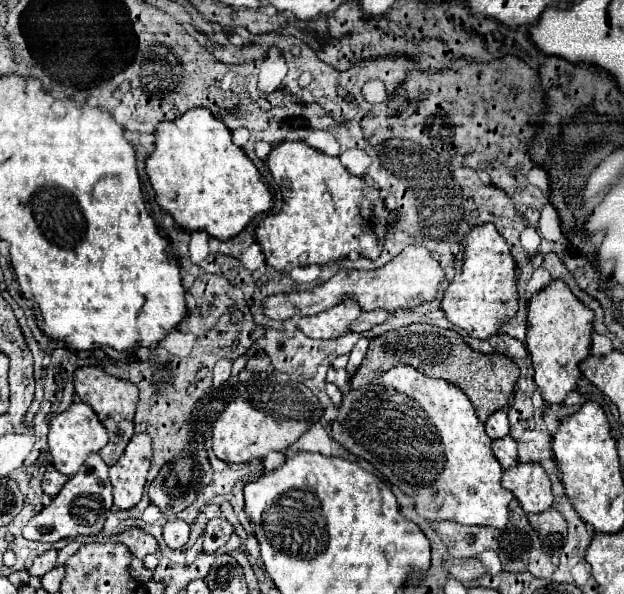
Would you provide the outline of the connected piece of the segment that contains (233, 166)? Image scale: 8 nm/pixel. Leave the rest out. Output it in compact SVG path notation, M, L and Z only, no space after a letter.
M192 108L174 122L164 122L156 130L156 148L146 160L146 172L156 192L156 202L172 214L178 226L188 232L204 230L218 240L238 236L256 214L272 208L272 194L264 186L258 168L242 148L232 142L232 132L212 116L208 108Z

